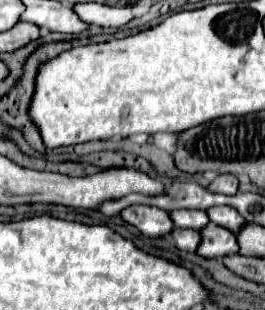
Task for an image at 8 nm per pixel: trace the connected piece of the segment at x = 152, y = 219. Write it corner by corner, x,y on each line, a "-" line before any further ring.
131,206
121,212
123,220
133,224
141,234
147,238
163,238
173,232
175,224
171,216
159,208
147,208
147,206

